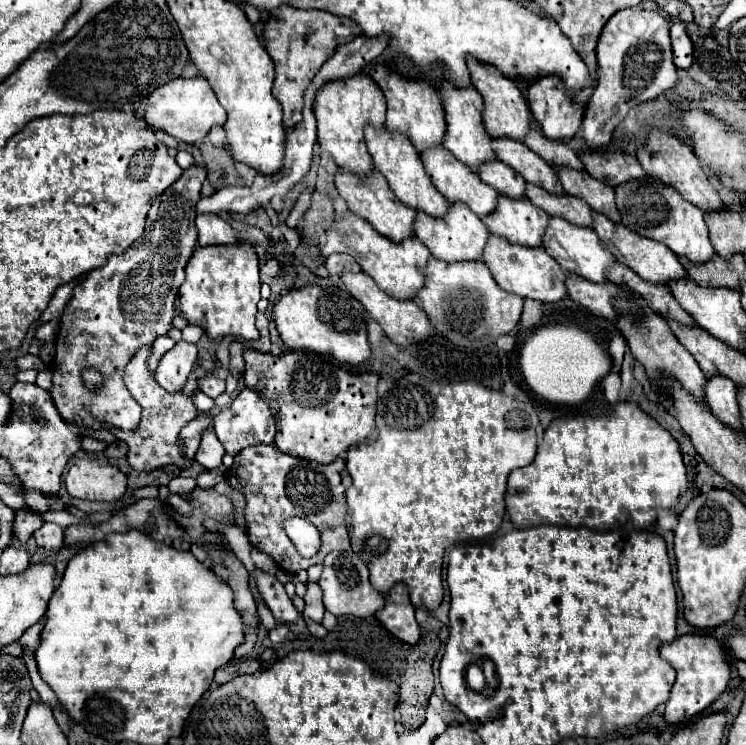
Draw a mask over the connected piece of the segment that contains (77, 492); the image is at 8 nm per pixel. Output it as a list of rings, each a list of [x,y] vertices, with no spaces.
[[[79,459],[69,467],[65,485],[71,497],[113,503],[125,495],[127,475],[111,463],[97,459]]]

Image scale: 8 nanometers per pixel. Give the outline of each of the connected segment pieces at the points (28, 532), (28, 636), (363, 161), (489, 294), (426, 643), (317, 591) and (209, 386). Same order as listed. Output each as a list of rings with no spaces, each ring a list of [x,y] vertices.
[[[29,509],[27,511],[17,511],[15,523],[13,523],[13,535],[15,535],[17,541],[25,543],[35,533],[35,529],[39,529],[43,523],[45,521]]]
[[[37,623],[37,625],[33,625],[31,629],[27,629],[25,635],[19,639],[21,647],[27,649],[27,651],[31,651],[31,653],[35,653],[37,643],[39,643],[39,633],[41,633],[41,629],[43,629],[43,623]]]
[[[355,73],[337,81],[327,81],[315,93],[313,115],[317,119],[319,145],[321,149],[333,155],[337,167],[357,175],[369,175],[373,171],[373,163],[363,139],[363,127],[365,123],[373,123],[377,129],[385,125],[385,97],[379,85],[365,73]]]
[[[429,257],[425,267],[425,285],[417,293],[421,309],[427,313],[431,325],[451,343],[463,347],[481,347],[481,343],[495,343],[501,333],[509,333],[523,311],[523,297],[503,291],[483,261],[445,263]]]
[[[339,617],[333,631],[327,633],[325,639],[319,639],[323,643],[323,649],[327,651],[343,651],[349,653],[361,661],[365,661],[375,673],[393,679],[399,683],[399,711],[401,711],[401,723],[405,729],[417,729],[425,721],[425,709],[429,703],[429,697],[433,693],[433,657],[439,651],[439,637],[435,633],[425,633],[419,643],[407,645],[393,637],[377,617]]]
[[[307,581],[307,593],[303,595],[305,599],[305,609],[303,609],[303,617],[309,617],[317,623],[321,623],[323,619],[323,613],[325,613],[325,607],[323,607],[323,591],[319,587],[319,583],[313,583],[313,581]]]
[[[203,375],[203,377],[197,379],[197,383],[199,383],[199,389],[201,389],[203,393],[207,393],[209,397],[213,397],[213,399],[215,399],[219,393],[225,391],[225,381],[219,379],[219,377],[215,377],[215,375]]]

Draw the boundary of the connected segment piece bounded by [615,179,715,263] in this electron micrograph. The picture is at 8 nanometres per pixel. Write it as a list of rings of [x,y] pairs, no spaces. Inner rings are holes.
[[[631,179],[615,187],[615,197],[617,209],[621,213],[621,223],[631,231],[665,243],[675,255],[687,257],[693,263],[705,263],[715,255],[701,209],[693,207],[693,203],[689,203],[687,199],[681,199],[681,195],[673,191],[673,187],[655,183],[653,189],[645,189],[641,187],[639,179]]]

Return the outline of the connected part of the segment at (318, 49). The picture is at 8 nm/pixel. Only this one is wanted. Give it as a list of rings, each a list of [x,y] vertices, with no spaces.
[[[289,5],[277,7],[269,19],[265,21],[263,29],[263,45],[271,59],[275,61],[275,83],[273,83],[273,97],[281,103],[283,107],[283,125],[285,129],[293,129],[295,125],[301,123],[303,119],[303,95],[309,89],[313,77],[319,73],[325,61],[333,57],[333,51],[341,44],[345,44],[353,37],[339,38],[335,35],[335,27],[341,24],[356,24],[345,17],[337,17],[325,11],[315,11],[315,9],[295,9]]]

